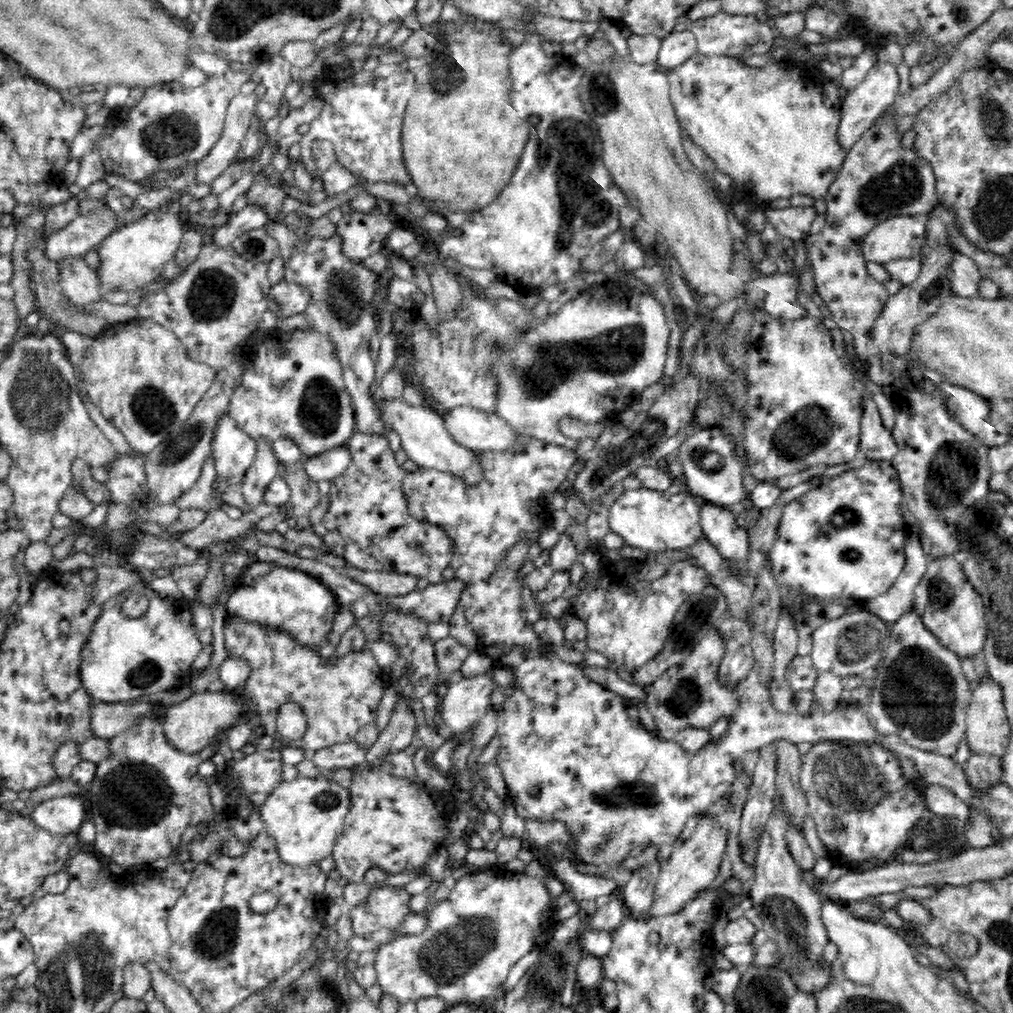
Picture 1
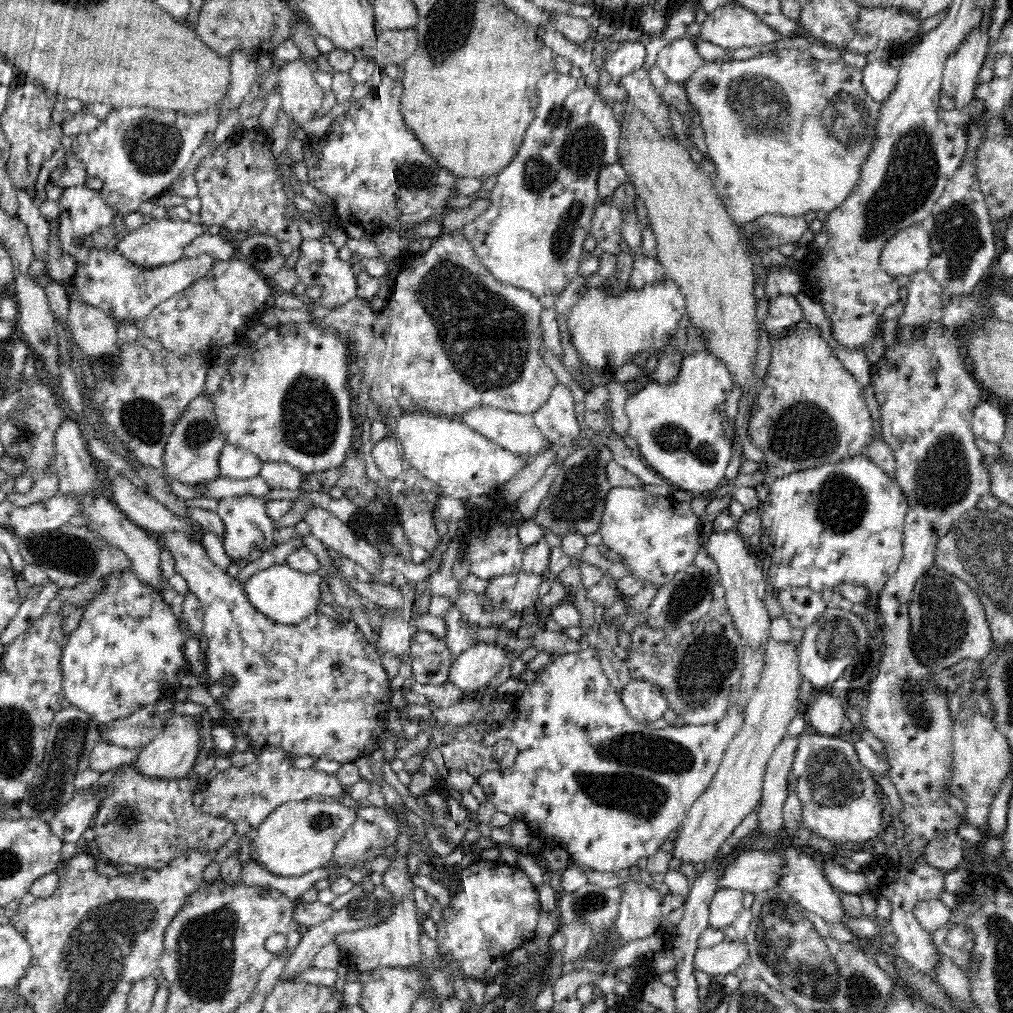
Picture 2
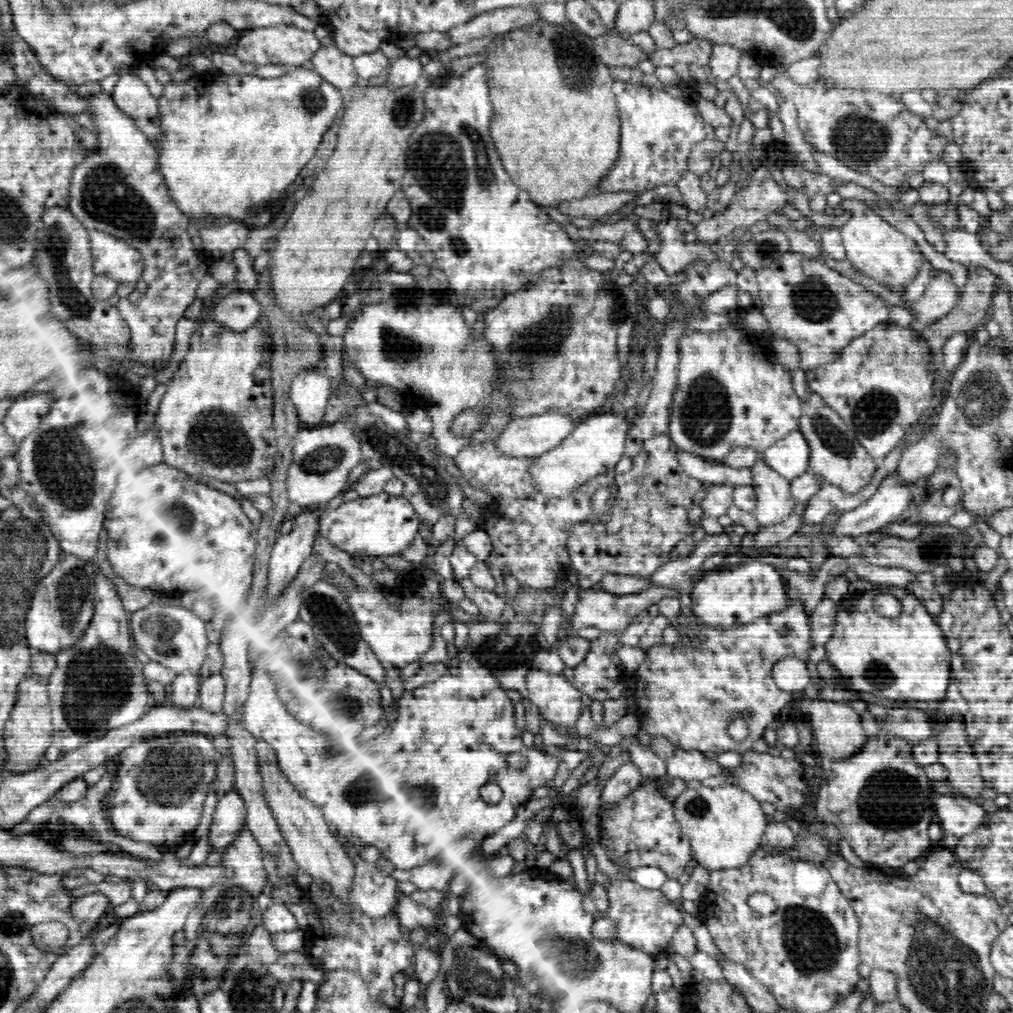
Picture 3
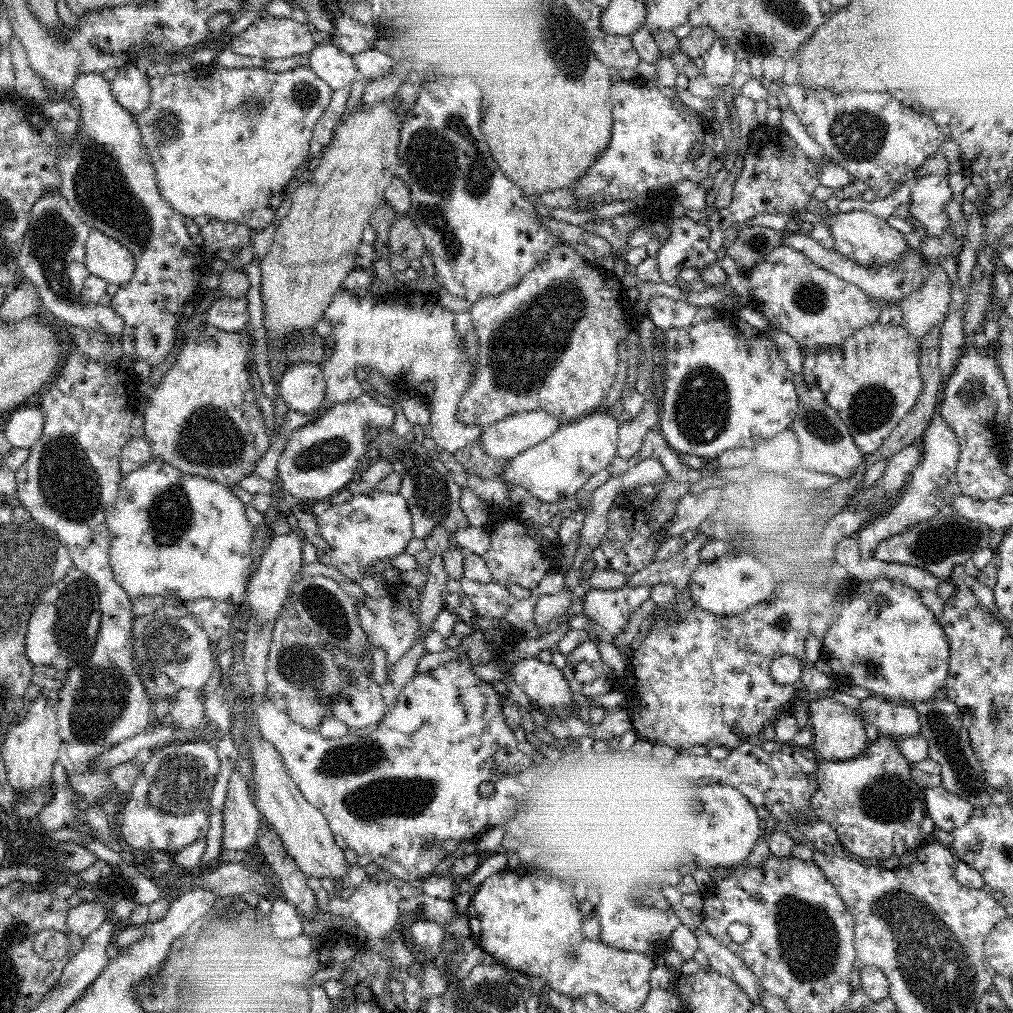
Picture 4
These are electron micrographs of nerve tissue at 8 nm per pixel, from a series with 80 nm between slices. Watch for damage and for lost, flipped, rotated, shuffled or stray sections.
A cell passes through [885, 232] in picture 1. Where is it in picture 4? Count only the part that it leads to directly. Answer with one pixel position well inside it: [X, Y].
[105, 257]

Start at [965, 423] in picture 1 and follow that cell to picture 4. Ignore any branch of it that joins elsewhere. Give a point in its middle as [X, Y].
[23, 430]

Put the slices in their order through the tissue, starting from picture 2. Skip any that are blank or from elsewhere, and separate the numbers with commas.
2, 4, 3, 1

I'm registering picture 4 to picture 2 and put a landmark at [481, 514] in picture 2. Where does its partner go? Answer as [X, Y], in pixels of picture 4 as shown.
[530, 524]

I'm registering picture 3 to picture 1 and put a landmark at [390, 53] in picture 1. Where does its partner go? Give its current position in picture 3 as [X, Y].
[635, 54]

